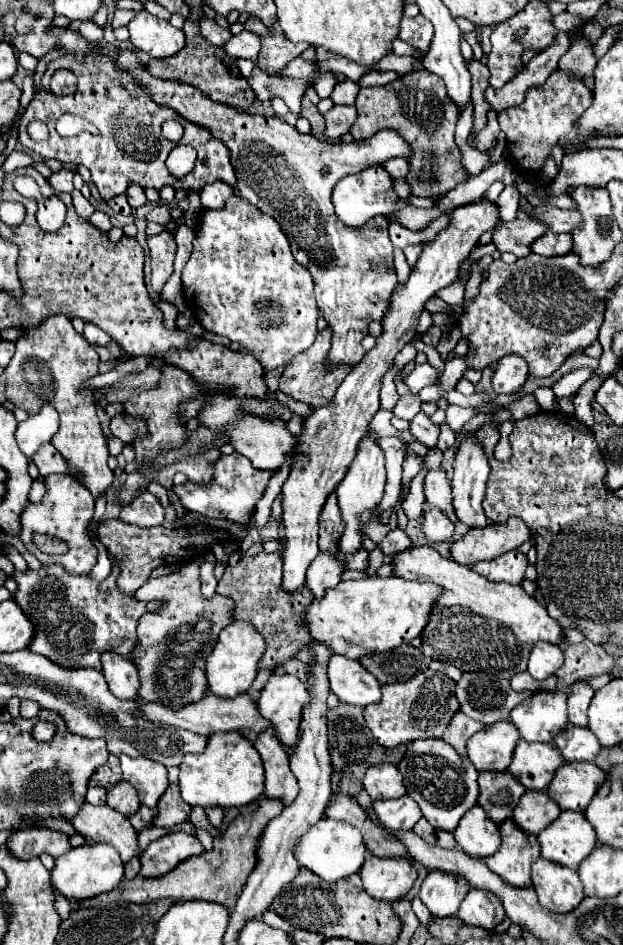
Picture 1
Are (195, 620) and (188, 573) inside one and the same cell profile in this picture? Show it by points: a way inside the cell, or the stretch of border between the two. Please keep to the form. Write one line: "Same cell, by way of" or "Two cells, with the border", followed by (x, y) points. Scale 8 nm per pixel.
Same cell, by way of (193, 597)

